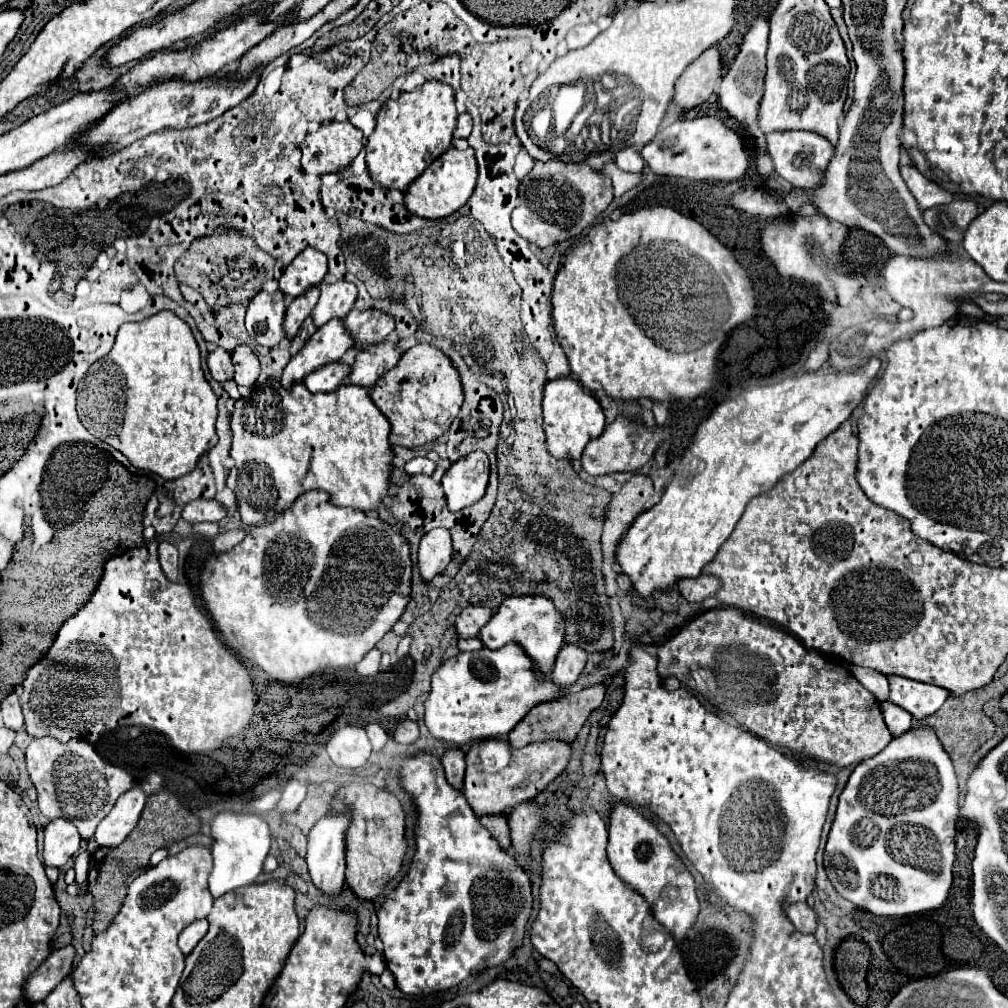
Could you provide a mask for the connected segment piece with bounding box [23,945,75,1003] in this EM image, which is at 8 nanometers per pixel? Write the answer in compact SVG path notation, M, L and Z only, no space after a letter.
M73 945L53 951L47 957L47 961L43 961L43 965L25 981L23 991L27 995L27 1001L31 1001L31 1003L43 1001L63 981L63 977L67 977L71 973L73 959L75 959Z

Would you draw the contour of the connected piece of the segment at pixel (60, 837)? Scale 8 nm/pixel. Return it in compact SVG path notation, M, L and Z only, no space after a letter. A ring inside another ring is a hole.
M51 821L45 827L45 843L43 843L43 861L51 867L63 867L79 849L81 835L71 825L71 821Z

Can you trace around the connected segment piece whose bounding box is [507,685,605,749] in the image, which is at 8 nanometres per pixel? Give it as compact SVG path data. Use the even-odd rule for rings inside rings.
M591 685L583 691L577 691L577 693L567 693L559 699L553 699L553 701L547 701L547 703L539 703L535 705L519 723L517 727L509 733L507 741L513 749L519 749L519 747L525 747L529 743L535 743L535 741L549 741L549 739L563 739L563 741L573 741L579 733L579 729L583 727L583 723L587 721L589 713L593 709L597 709L601 705L605 697L605 685Z

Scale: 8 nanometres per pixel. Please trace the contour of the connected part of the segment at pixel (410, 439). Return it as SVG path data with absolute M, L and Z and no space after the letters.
M415 345L405 351L399 363L387 371L371 393L373 403L391 423L389 441L401 447L423 447L441 437L457 417L463 403L461 379L451 361L431 345Z

